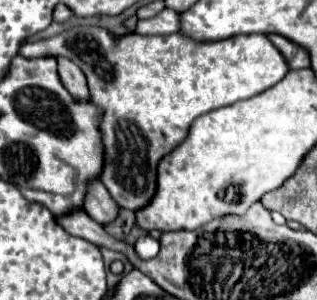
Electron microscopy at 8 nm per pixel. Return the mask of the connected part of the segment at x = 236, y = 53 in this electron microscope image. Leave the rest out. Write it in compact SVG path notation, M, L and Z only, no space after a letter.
M70 26L68 30L38 42L28 42L20 50L22 56L66 56L76 62L88 78L90 100L102 110L100 136L104 146L104 166L100 172L102 184L108 188L110 196L120 208L140 210L150 202L156 190L156 164L158 160L176 148L188 132L194 118L246 100L264 92L284 78L288 66L274 48L266 34L246 34L234 36L218 42L194 42L186 36L136 36L126 34L120 42L112 40L112 34L100 26Z

